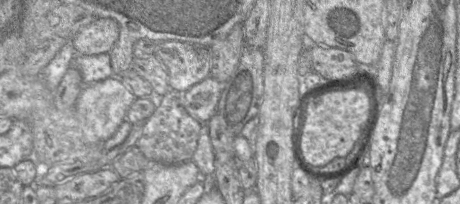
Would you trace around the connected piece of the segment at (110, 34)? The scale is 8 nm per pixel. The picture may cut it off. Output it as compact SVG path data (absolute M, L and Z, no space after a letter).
M97 18L82 28L71 43L81 55L108 53L119 37L119 24L112 18Z

